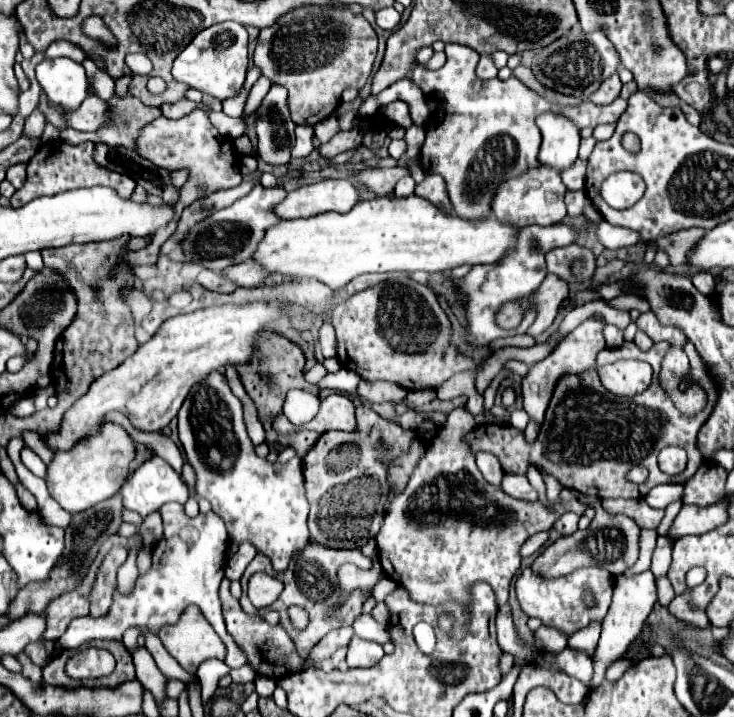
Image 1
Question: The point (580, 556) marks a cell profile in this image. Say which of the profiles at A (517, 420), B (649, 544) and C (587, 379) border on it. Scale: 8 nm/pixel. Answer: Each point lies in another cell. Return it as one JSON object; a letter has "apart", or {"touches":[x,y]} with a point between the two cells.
{"A":"apart","B":{"touches":[638,553]},"C":{"touches":[590,494]}}

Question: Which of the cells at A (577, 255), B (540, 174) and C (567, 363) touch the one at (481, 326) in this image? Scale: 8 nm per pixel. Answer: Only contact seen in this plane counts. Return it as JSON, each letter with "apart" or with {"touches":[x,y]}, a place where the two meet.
{"A":{"touches":[552,249]},"B":{"touches":[543,225]},"C":"apart"}

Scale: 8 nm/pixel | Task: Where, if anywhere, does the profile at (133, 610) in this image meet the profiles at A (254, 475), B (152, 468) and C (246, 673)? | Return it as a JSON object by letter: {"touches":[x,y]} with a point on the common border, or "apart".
{"A":{"touches":[223,523]},"B":{"touches":[170,501]},"C":{"touches":[238,667]}}

